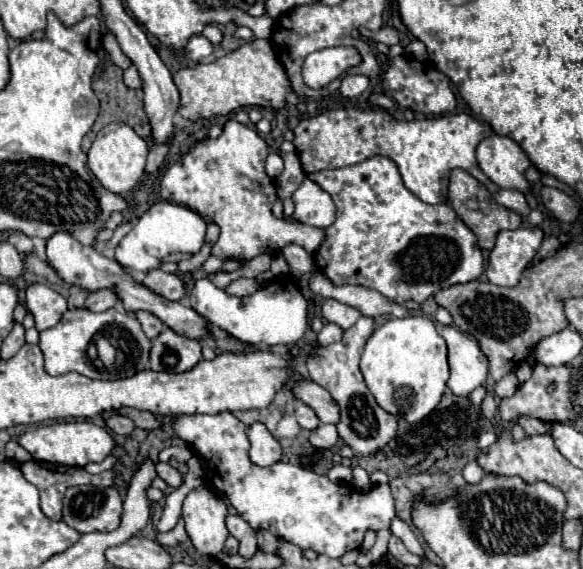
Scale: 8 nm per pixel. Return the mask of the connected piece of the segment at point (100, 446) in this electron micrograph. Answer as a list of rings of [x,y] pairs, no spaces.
[[[89,420],[41,424],[41,426],[25,432],[25,434],[21,434],[19,444],[27,452],[31,452],[33,460],[51,462],[51,464],[65,464],[65,466],[79,466],[79,468],[85,466],[87,462],[103,462],[117,448],[117,442],[113,440],[113,436],[105,428],[95,426]]]

